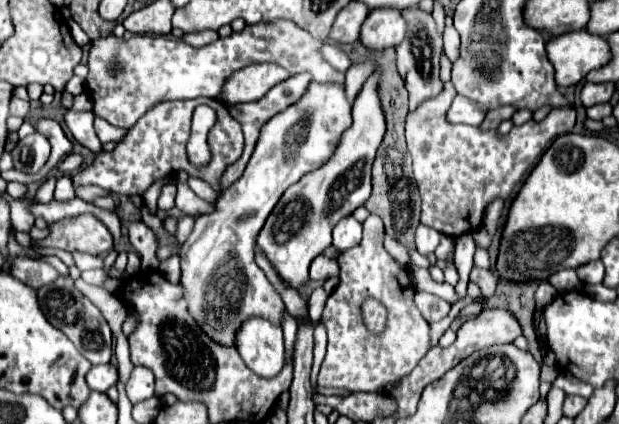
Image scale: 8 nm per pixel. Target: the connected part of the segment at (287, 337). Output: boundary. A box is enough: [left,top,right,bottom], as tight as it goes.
[281,313,298,358]

